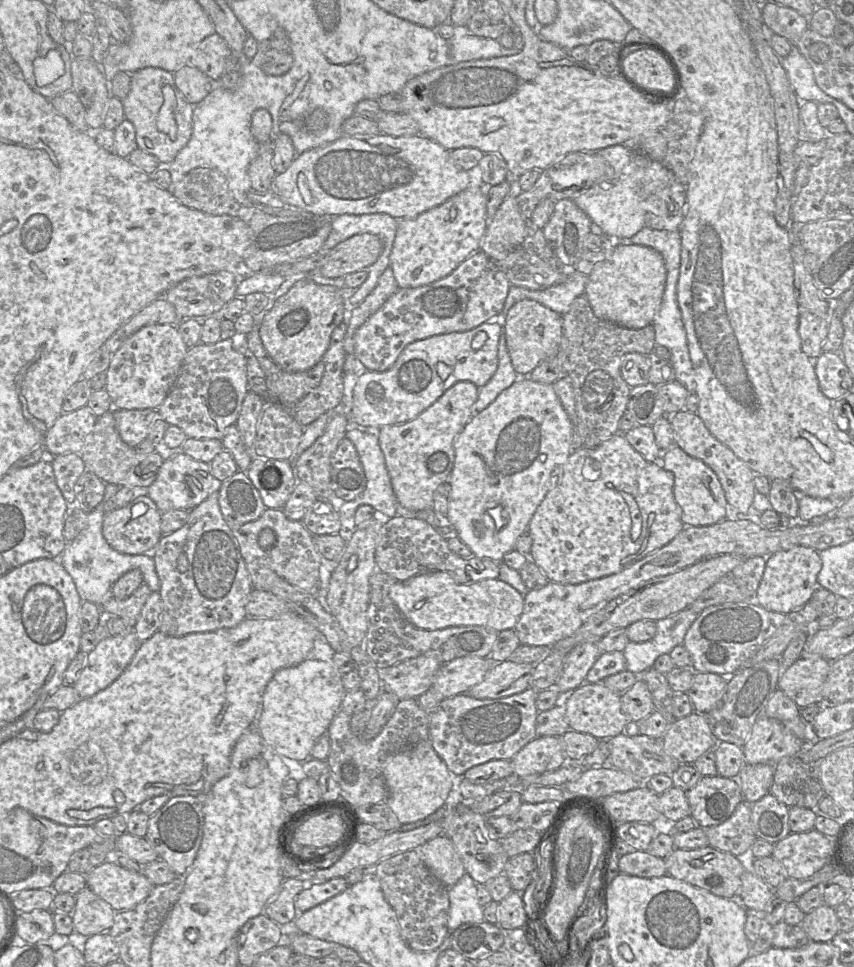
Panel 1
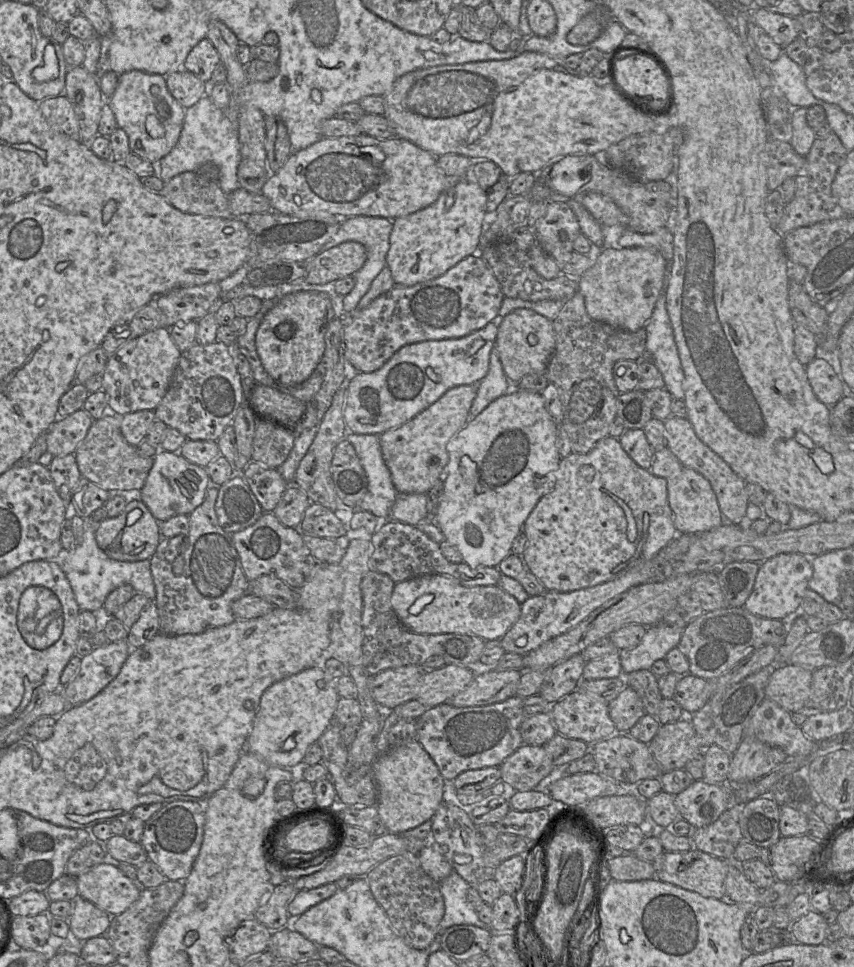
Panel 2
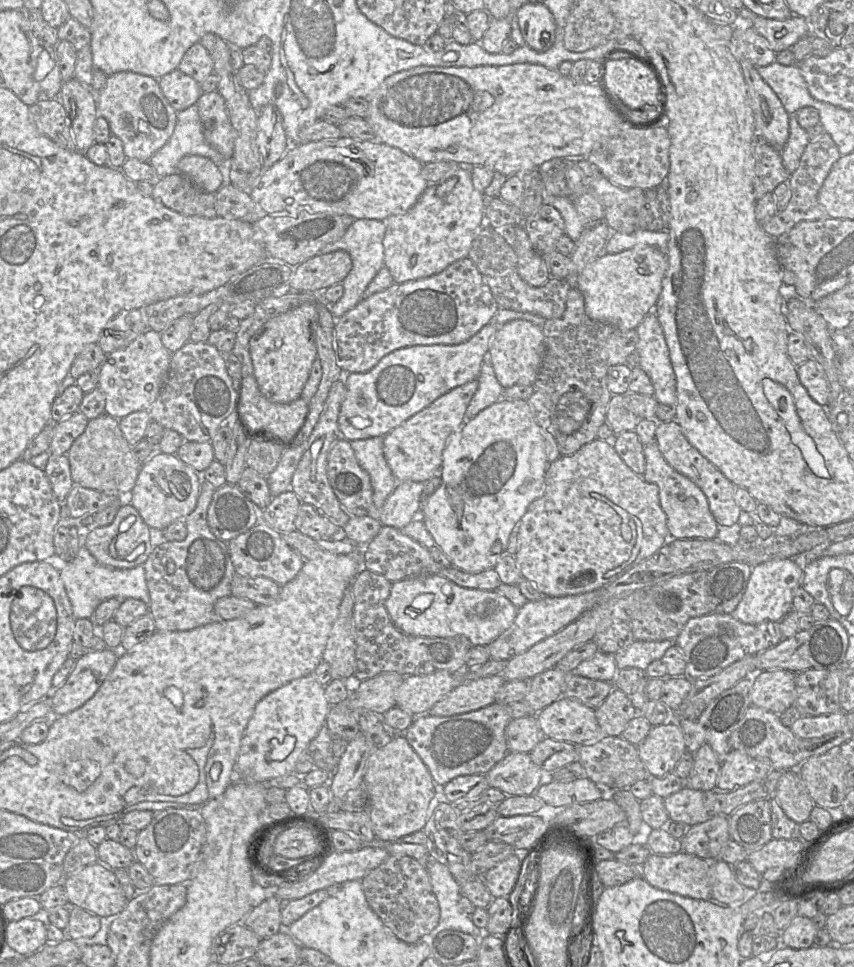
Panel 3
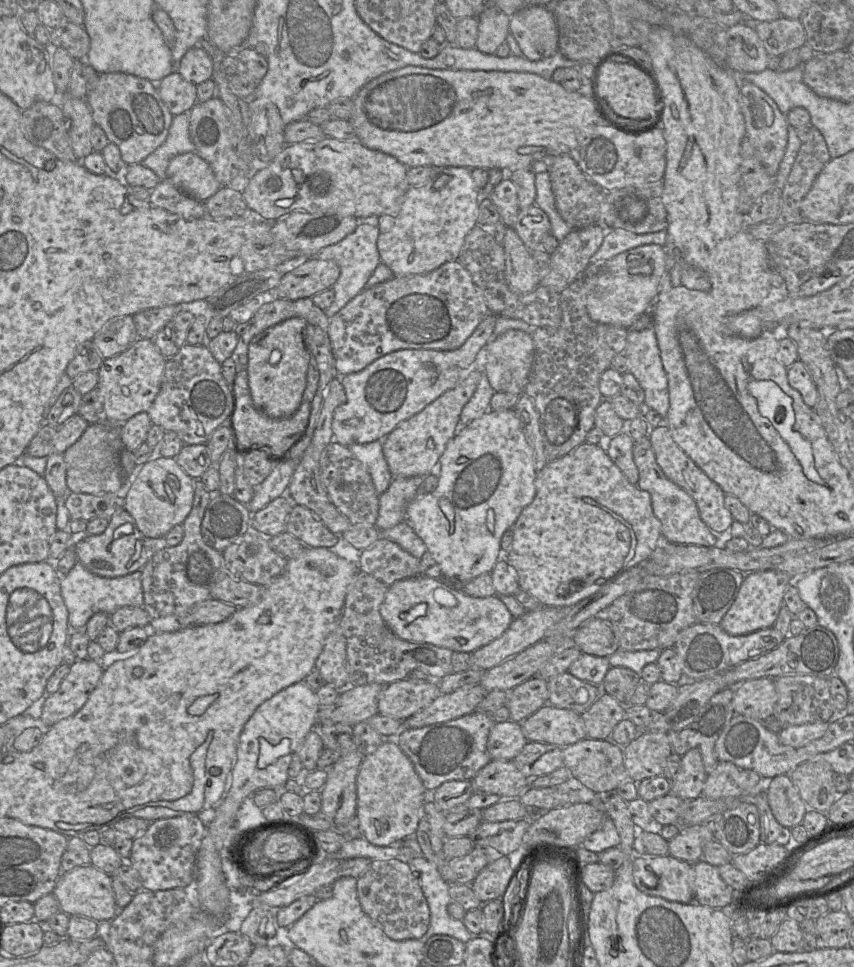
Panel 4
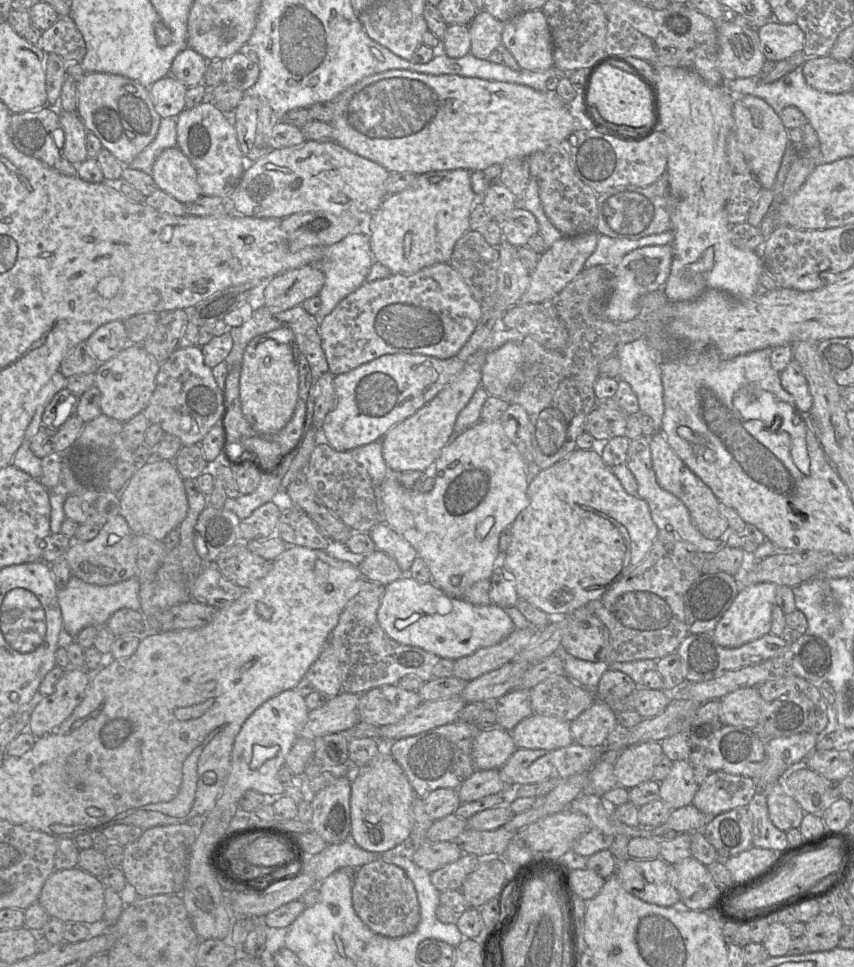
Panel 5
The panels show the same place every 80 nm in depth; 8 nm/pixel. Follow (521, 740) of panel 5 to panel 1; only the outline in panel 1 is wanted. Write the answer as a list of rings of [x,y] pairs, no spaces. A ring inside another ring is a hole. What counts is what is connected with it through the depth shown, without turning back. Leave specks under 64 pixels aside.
[[[602,682],[583,683],[564,696],[566,718],[570,730],[588,733],[600,740],[608,740],[624,731],[629,721],[621,710],[621,694],[608,689]]]

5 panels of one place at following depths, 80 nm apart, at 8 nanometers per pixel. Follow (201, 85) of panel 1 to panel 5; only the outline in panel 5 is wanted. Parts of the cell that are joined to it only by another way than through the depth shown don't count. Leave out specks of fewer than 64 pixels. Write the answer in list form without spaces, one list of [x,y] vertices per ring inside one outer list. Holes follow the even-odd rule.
[[[172,75],[156,81],[149,87],[149,94],[161,118],[176,117],[185,109],[187,87]]]

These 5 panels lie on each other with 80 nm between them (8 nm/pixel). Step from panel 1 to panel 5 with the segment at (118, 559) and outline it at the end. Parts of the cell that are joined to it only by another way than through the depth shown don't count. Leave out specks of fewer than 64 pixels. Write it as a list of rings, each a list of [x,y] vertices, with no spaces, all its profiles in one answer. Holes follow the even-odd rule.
[[[71,576],[66,586],[58,591],[64,632],[70,638],[75,638],[85,627],[100,628],[106,626],[107,621],[117,610],[129,608],[140,611],[139,590],[140,583],[135,577],[116,584],[100,586],[86,583]]]

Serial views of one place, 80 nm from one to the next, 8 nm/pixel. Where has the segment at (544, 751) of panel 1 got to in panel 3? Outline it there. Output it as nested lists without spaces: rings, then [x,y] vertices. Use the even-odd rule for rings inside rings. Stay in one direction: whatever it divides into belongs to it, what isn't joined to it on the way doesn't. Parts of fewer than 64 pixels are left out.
[[[508,752],[486,774],[489,787],[497,788],[506,796],[521,796],[533,794],[545,782],[549,782],[550,773],[546,773],[537,766],[529,753]]]

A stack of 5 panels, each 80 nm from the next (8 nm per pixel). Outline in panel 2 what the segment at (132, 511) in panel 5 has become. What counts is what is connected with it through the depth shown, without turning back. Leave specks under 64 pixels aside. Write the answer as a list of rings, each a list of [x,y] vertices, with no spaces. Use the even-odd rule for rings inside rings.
[[[159,450],[153,459],[153,466],[140,489],[141,501],[158,522],[176,515],[188,516],[203,502],[207,488],[211,485],[206,468],[189,462],[178,452]]]

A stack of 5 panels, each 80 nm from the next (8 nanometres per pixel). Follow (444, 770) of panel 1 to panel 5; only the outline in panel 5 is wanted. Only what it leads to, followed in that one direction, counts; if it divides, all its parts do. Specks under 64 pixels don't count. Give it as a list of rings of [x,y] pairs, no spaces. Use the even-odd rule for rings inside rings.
[[[382,743],[381,753],[368,765],[352,770],[350,793],[351,841],[360,848],[383,853],[404,842],[411,833],[410,805],[416,795],[401,766],[389,752],[390,743]]]

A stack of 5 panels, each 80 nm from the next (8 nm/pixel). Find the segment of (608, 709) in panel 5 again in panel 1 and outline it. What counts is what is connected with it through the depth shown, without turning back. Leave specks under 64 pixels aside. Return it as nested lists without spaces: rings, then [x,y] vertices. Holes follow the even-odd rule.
[[[639,679],[621,694],[621,710],[629,722],[637,723],[655,711],[651,693],[644,680]]]

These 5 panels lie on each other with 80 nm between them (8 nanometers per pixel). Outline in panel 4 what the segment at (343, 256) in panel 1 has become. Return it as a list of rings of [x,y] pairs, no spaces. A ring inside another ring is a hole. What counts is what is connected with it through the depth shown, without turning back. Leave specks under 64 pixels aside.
[[[311,257],[284,272],[278,287],[274,290],[274,296],[288,300],[311,298],[332,288],[340,272],[340,267],[335,261]]]

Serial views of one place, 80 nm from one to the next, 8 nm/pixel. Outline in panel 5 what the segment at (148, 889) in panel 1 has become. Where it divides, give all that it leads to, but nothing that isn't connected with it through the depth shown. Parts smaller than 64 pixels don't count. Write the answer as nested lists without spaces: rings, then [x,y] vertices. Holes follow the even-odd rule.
[[[78,868],[55,870],[45,882],[38,902],[43,906],[51,918],[58,918],[64,923],[81,922],[93,924],[104,919],[105,902],[104,894],[106,888],[98,877]]]

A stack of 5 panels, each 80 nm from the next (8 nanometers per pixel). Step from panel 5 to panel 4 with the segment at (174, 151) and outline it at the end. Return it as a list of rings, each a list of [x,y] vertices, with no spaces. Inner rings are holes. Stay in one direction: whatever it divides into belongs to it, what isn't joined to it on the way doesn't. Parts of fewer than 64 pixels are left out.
[[[195,152],[174,156],[166,175],[166,180],[199,201],[208,199],[221,187],[210,165]]]

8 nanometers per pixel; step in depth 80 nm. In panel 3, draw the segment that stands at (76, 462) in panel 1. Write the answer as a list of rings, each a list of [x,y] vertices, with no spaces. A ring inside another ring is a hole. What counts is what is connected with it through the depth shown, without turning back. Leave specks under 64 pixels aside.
[[[50,454],[44,472],[60,506],[66,506],[68,494],[74,485],[68,455]]]

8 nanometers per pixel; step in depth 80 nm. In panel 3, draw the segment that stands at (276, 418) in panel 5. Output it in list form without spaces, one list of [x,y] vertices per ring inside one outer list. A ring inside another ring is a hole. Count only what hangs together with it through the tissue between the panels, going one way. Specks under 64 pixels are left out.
[[[306,302],[266,322],[250,339],[254,377],[261,393],[271,402],[286,404],[301,396],[314,361],[318,358],[313,339],[317,306]]]

